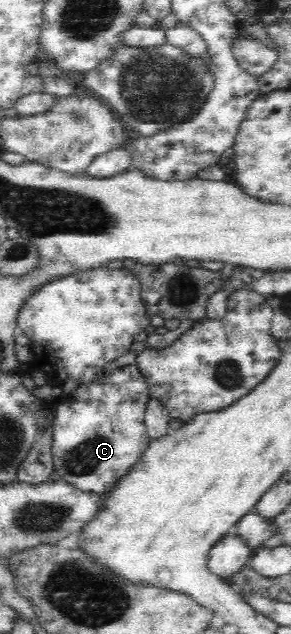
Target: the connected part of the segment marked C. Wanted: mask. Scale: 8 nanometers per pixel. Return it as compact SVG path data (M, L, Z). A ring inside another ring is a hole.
M136 364L126 365L103 376L93 384L81 384L69 396L62 396L55 402L56 414L51 424L51 456L54 473L61 480L78 488L81 492L103 494L114 486L115 479L126 473L136 462L150 441L144 427L144 410L150 399L148 386Z

